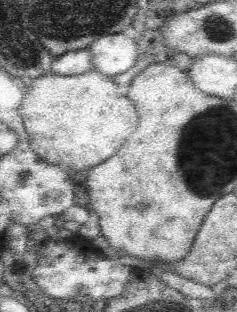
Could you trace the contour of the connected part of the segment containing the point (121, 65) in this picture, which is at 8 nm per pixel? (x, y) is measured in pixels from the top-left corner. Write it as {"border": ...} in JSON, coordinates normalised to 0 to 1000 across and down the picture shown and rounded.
{"border":[[[553,103],[439,109],[405,122],[371,157],[392,218],[451,244],[536,231],[578,199],[582,147]]]}

